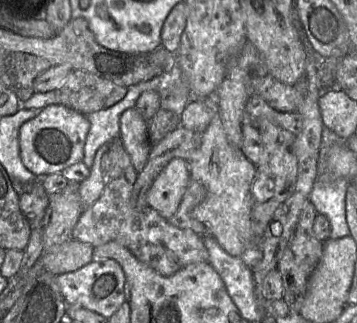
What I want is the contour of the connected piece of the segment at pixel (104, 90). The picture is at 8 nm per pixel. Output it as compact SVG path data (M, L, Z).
M72 70L55 90L58 104L82 114L107 109L127 94L128 87L82 70Z

